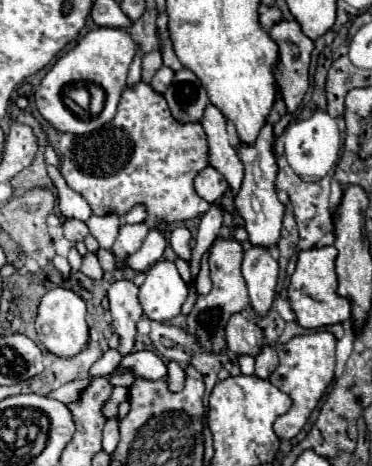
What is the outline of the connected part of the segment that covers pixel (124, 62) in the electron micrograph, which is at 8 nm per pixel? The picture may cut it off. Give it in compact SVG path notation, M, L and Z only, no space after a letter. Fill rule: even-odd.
M96 27L96 29L88 31L82 39L78 39L78 43L72 49L68 49L54 63L54 67L42 79L38 91L34 93L38 111L58 131L82 135L82 133L90 133L90 131L102 127L104 123L112 121L114 115L116 115L116 107L118 107L120 95L122 95L122 91L126 87L128 67L130 67L134 55L136 55L136 43L134 43L134 39L130 37L128 31L124 31L124 29L112 29L112 27ZM84 81L100 85L104 89L104 93L106 93L104 111L98 117L84 119L84 113L78 113L76 109L72 109L70 105L66 105L66 101L62 99L62 89L66 85L76 85L76 83L84 83Z

